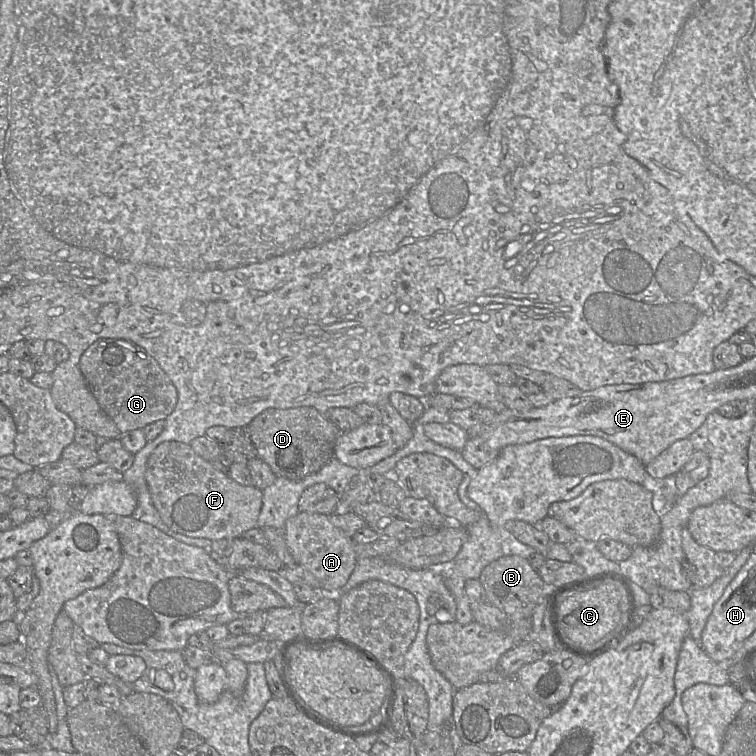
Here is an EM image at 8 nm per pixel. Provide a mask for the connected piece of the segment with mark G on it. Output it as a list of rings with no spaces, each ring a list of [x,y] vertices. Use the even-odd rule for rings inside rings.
[[[96,340],[82,354],[79,368],[99,406],[113,420],[121,435],[135,429],[143,429],[155,421],[165,420],[177,404],[178,391],[169,376],[144,348],[129,340]]]

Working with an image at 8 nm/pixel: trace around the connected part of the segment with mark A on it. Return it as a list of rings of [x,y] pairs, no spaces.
[[[300,511],[283,528],[287,548],[297,565],[310,571],[321,583],[321,594],[336,594],[349,579],[357,562],[352,537],[333,525],[330,516]]]

